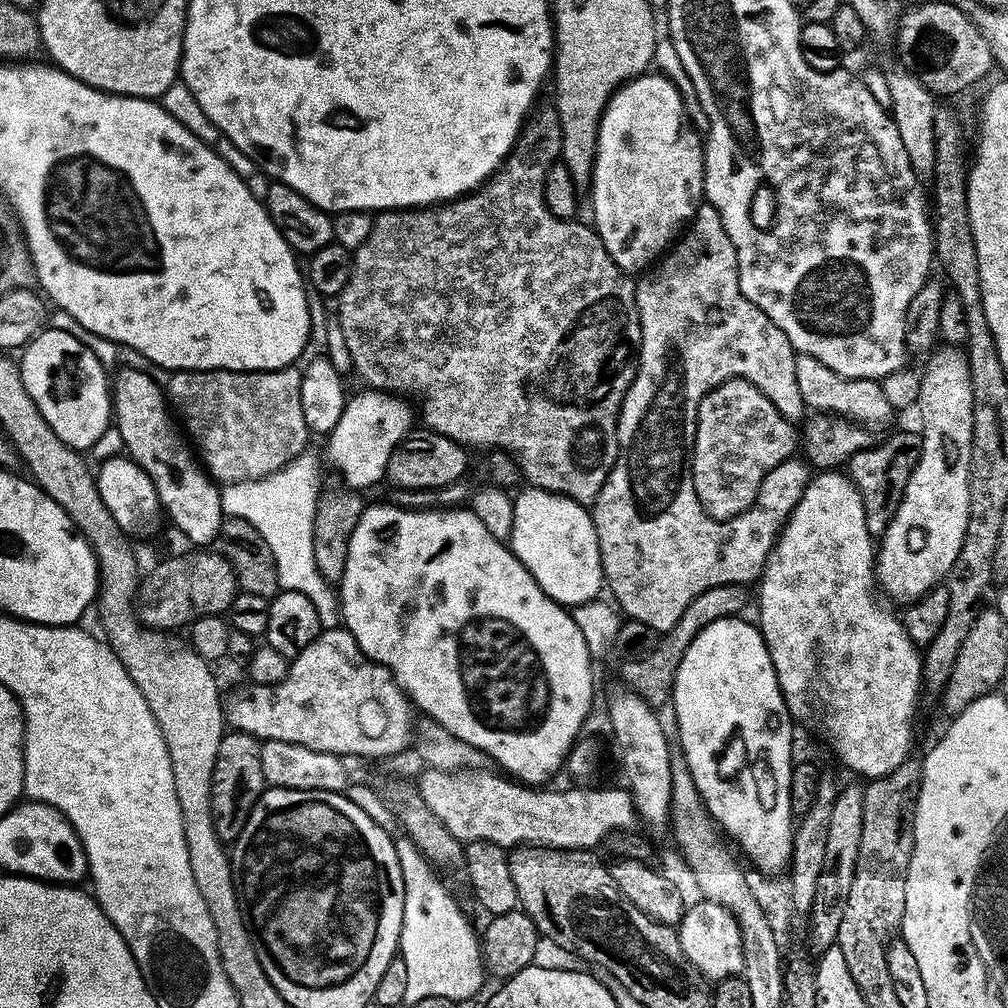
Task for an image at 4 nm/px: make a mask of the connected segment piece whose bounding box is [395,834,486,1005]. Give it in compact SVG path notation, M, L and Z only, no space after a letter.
M406 834L395 839L395 853L403 876L403 926L400 957L408 968L407 1005L424 998L444 997L457 1002L475 999L483 991L486 969L482 946L455 900L432 872L431 863Z

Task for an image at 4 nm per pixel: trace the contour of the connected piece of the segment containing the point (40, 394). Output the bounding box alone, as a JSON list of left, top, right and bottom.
[18,326,114,450]

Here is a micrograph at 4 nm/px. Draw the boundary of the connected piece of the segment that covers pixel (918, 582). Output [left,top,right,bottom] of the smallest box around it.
[874,347,972,606]

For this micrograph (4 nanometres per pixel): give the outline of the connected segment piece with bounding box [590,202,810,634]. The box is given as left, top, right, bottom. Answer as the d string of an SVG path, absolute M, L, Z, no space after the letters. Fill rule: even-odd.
M704 202L697 208L695 216L692 217L683 235L659 257L655 267L645 271L639 277L640 284L638 280L634 288L636 293L636 312L640 316L638 331L638 338L640 338L640 365L637 366L636 372L634 368L634 375L631 377L626 393L620 403L620 415L616 417L616 443L619 445L620 453L610 470L610 474L604 479L602 490L596 496L596 499L591 501L590 511L592 521L594 522L594 530L598 534L598 550L602 558L602 570L604 571L604 583L607 591L612 591L613 598L620 603L620 606L618 605L619 611L627 619L642 622L646 626L653 628L657 634L668 632L670 626L674 626L674 622L678 622L678 618L682 618L682 610L686 610L686 606L690 606L690 602L694 602L694 598L698 598L698 594L713 588L724 587L727 584L752 586L759 581L760 577L764 574L768 555L772 552L772 547L776 545L776 540L781 532L784 531L784 526L788 523L792 512L798 506L798 502L802 498L802 494L806 490L810 479L809 465L803 459L791 458L782 462L766 474L765 480L762 481L757 491L755 504L732 520L715 520L708 516L699 504L698 494L695 493L692 465L690 463L690 449L696 442L698 406L708 391L716 388L726 379L741 376L744 379L748 379L754 386L760 388L761 392L772 398L778 398L778 396L793 396L793 398L796 398L800 394L798 378L796 377L796 357L798 355L796 349L788 341L784 331L741 290L741 279L740 260L736 256L734 242L726 230L718 210L712 207L711 204Z

